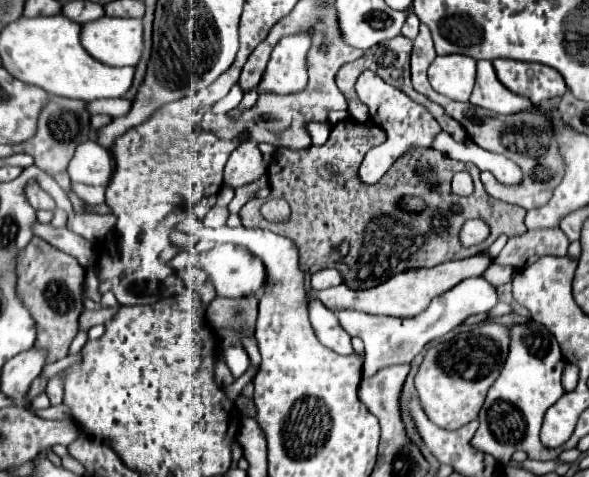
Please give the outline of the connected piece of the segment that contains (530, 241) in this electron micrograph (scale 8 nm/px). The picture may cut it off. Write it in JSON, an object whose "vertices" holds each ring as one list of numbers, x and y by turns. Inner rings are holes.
{"vertices":[[561,228,527,230,527,234,523,236,509,238,505,248,493,260,493,264,521,270,521,264,527,266,541,256,565,256,567,248,569,248,569,240]]}

